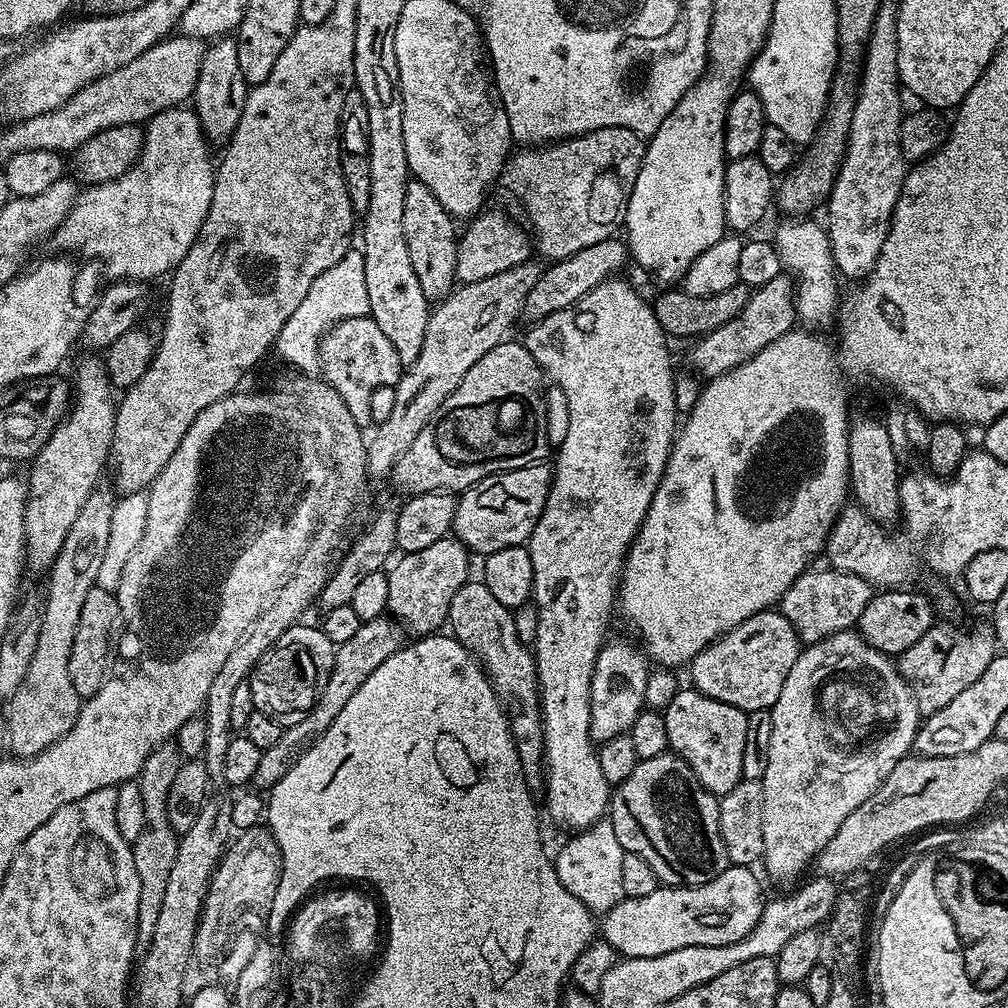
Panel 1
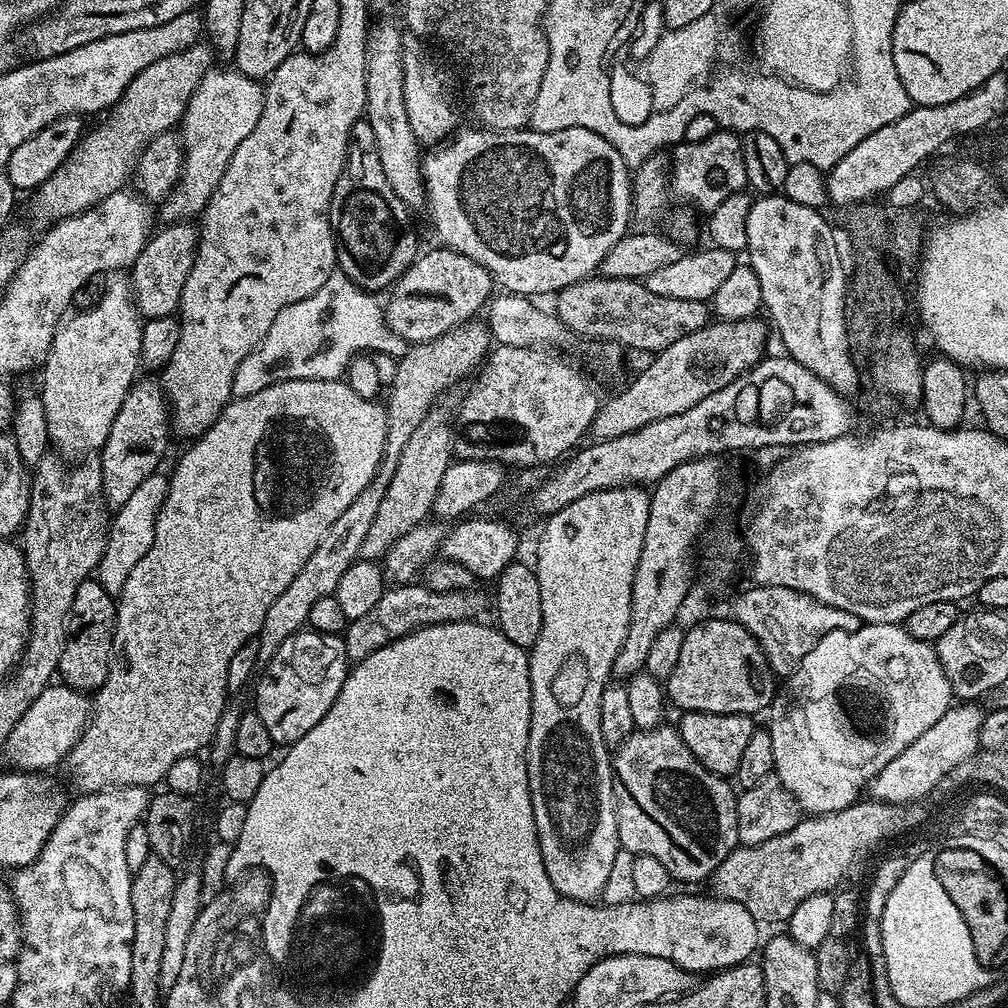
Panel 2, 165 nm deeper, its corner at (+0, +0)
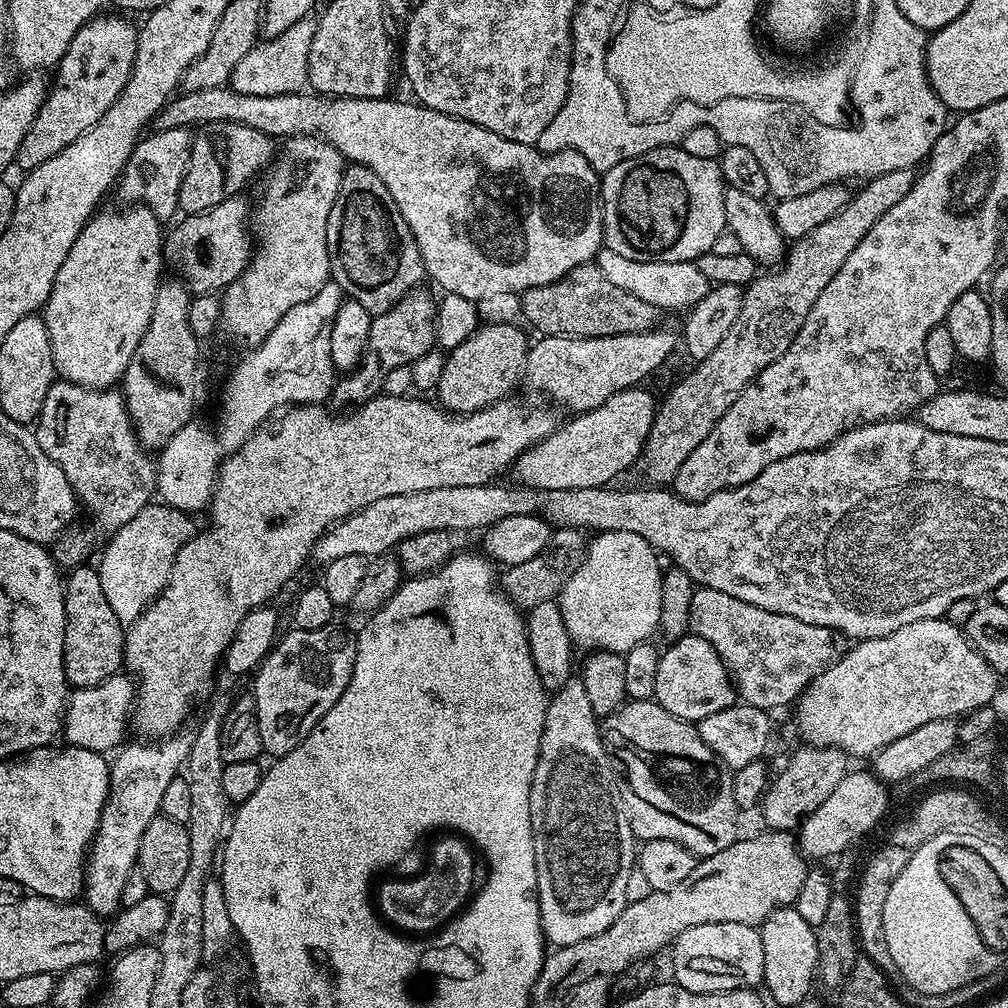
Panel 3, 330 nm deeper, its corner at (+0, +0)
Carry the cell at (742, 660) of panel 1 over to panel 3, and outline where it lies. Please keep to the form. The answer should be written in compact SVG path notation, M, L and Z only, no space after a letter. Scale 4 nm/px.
M685 634L671 641L667 647L660 653L658 675L654 678L656 703L679 720L689 722L710 718L710 714L718 714L718 710L726 710L737 703L736 685L710 642L693 634Z

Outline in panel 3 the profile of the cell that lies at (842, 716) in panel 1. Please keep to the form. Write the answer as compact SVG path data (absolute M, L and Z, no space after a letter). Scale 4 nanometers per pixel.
M926 618L918 622L910 622L910 626L898 626L898 630L885 636L853 643L844 655L839 656L826 671L813 678L812 683L800 693L799 700L794 704L796 728L804 735L805 745L817 748L839 748L852 758L856 756L871 758L886 746L890 746L890 742L902 738L902 734L910 734L910 730L918 730L918 726L926 726L926 722L934 722L934 718L960 718L976 708L989 707L996 696L996 680L998 680L998 673L989 666L986 658L982 658L982 654L978 654L978 650L972 646L967 635L962 631L961 625L952 624L946 618Z

